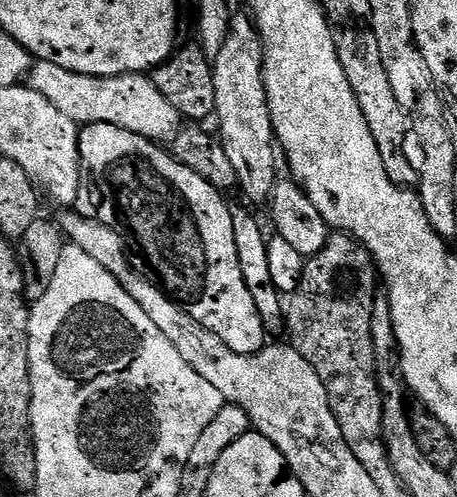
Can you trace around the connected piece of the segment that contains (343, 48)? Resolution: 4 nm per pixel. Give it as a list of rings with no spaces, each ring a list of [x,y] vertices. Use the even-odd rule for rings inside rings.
[[[355,29],[344,30],[347,32],[338,40],[341,69],[345,69],[345,77],[349,77],[353,93],[357,93],[357,105],[361,105],[361,113],[365,113],[365,122],[369,124],[369,133],[373,133],[373,141],[377,141],[381,161],[385,161],[385,173],[397,186],[414,188],[419,182],[419,172],[409,151],[407,155],[409,120],[397,97],[393,97],[393,85],[389,85],[389,73],[385,73],[377,37],[370,29],[351,30]]]

